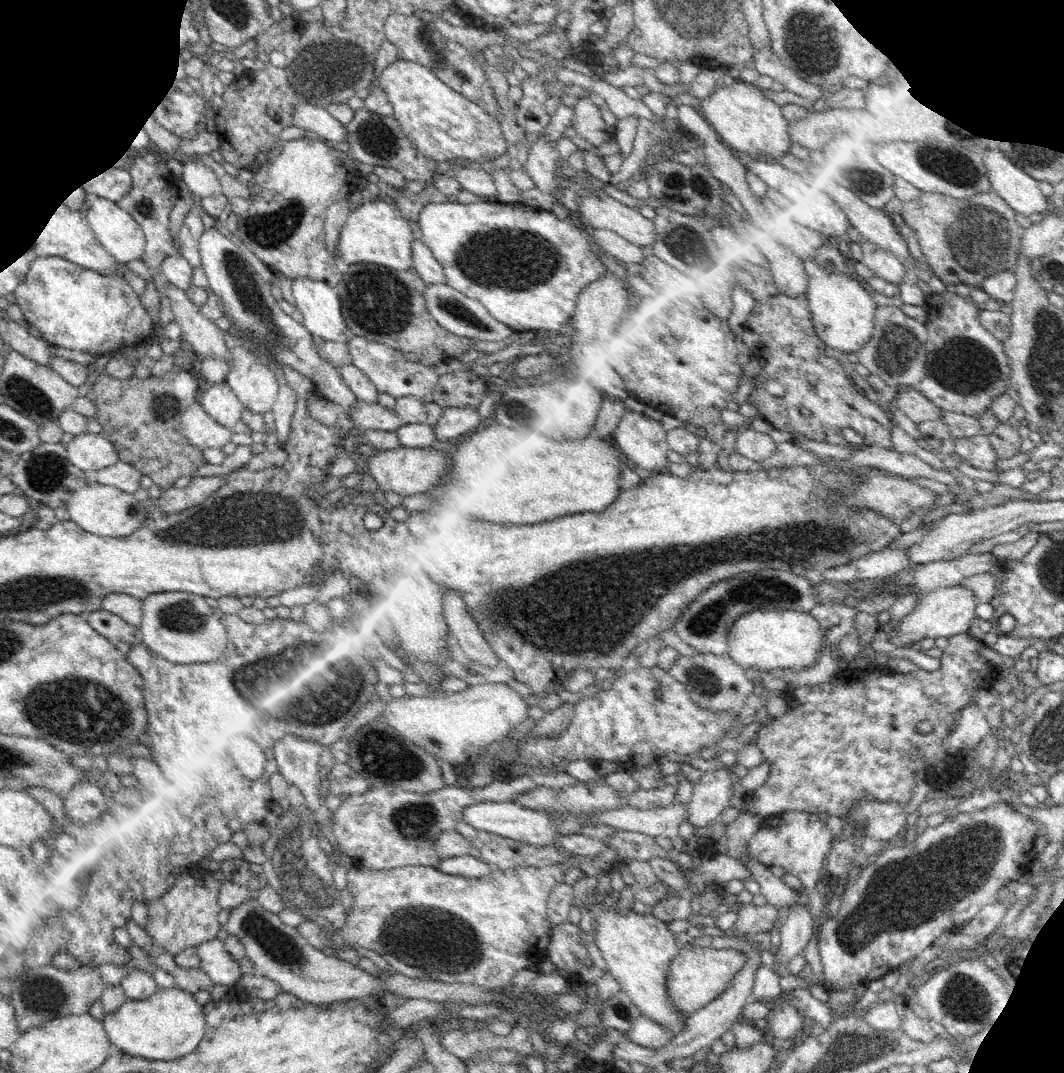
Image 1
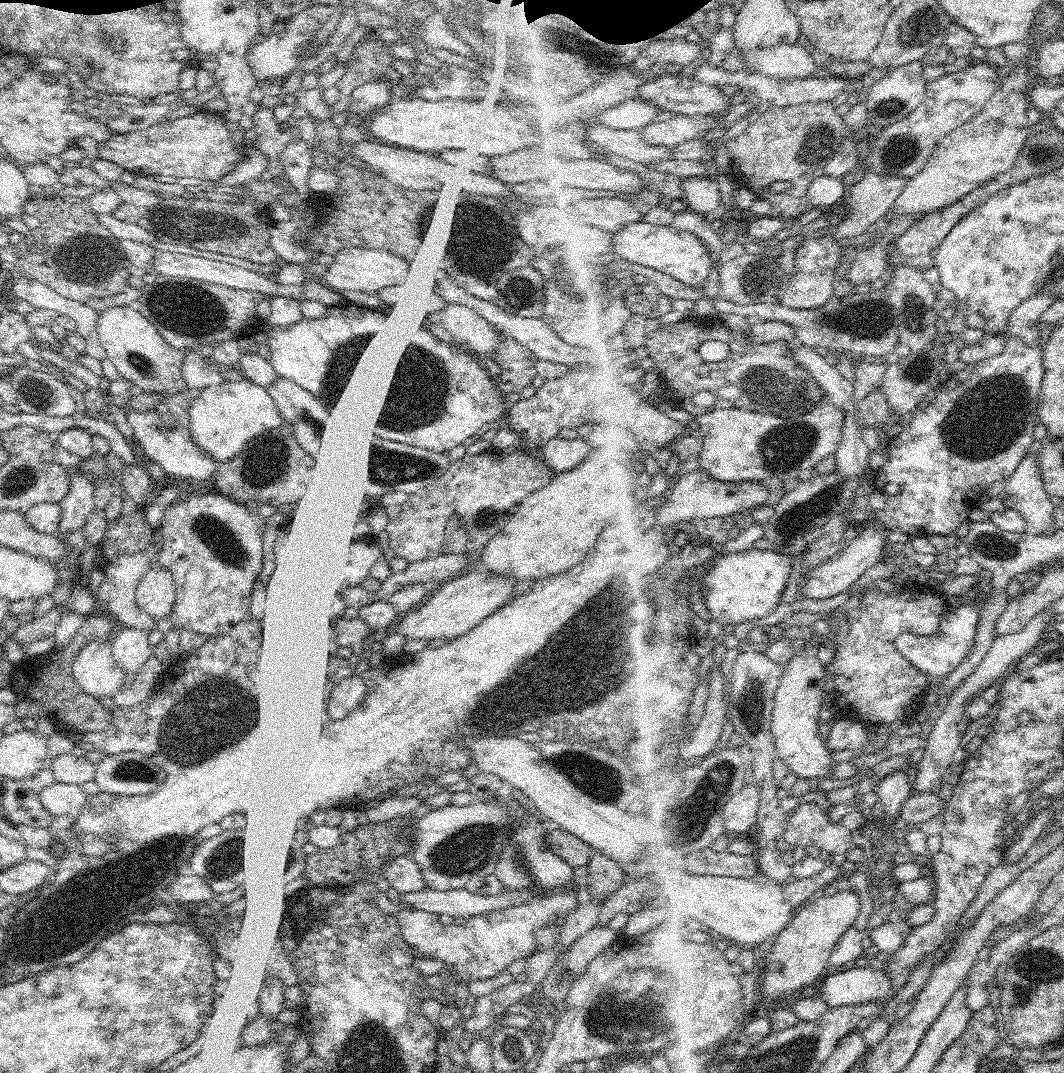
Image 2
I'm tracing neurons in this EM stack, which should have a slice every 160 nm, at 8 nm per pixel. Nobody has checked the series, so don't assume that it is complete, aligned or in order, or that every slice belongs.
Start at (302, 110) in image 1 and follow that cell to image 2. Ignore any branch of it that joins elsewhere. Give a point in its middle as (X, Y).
(39, 296)

